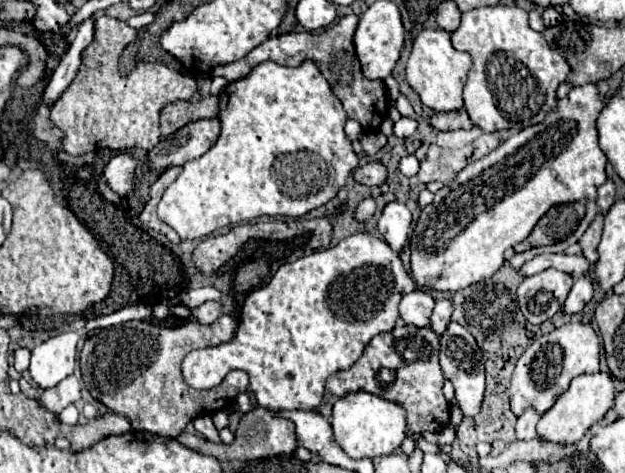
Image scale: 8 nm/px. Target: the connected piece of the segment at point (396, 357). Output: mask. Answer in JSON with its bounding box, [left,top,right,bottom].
[326,325,450,441]

